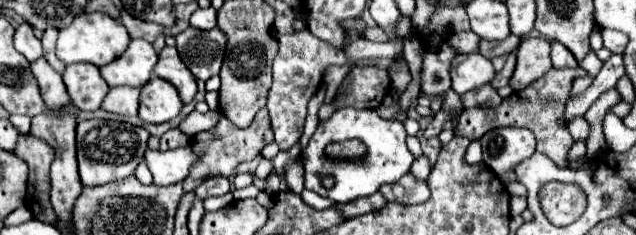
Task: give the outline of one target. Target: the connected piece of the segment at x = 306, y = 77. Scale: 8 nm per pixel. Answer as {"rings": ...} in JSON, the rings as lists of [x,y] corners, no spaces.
{"rings":[[[306,29],[300,32],[288,33],[278,39],[279,50],[274,59],[274,83],[268,91],[266,109],[270,111],[272,129],[276,135],[276,143],[282,151],[290,149],[300,137],[302,127],[306,121],[306,107],[310,97],[322,83],[322,73],[330,65],[344,65],[349,61],[344,51],[330,47],[328,43],[320,41]]]}

